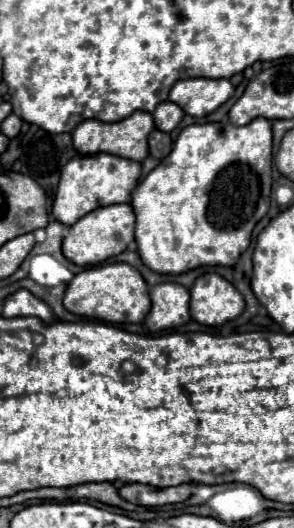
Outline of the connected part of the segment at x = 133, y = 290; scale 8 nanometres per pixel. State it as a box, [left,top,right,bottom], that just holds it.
[64,263,150,323]

